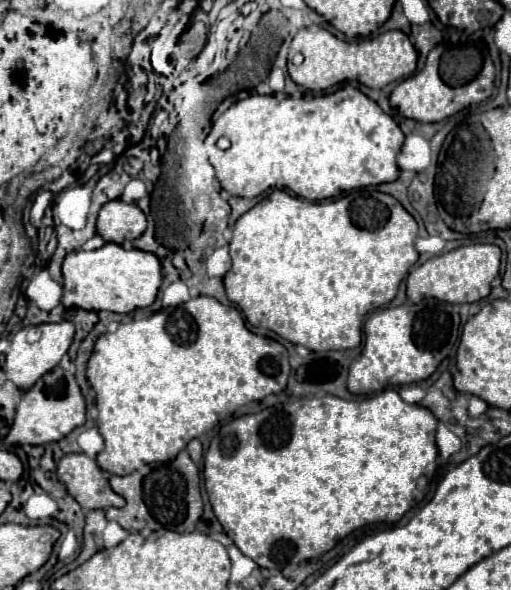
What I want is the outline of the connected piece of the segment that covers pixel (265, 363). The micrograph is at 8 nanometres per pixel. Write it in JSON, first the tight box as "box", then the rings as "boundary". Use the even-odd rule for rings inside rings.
{"box":[86,297,288,477],"boundary":[[[194,297],[184,305],[160,309],[148,319],[120,323],[116,333],[98,337],[86,369],[86,379],[96,391],[98,431],[104,437],[104,449],[96,463],[100,469],[122,477],[142,465],[170,461],[188,441],[216,427],[238,407],[280,393],[286,387],[288,373],[284,345],[252,333],[236,307],[226,307],[214,297]]]}

